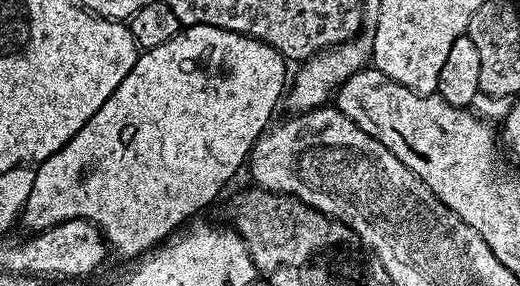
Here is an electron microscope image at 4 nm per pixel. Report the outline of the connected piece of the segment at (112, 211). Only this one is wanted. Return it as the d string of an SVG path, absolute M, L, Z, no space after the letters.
M185 26L180 33L166 40L166 44L158 44L158 48L143 51L137 57L134 68L128 73L126 80L118 84L110 100L106 100L106 104L102 104L102 108L98 108L98 112L90 116L88 123L61 150L54 152L54 156L50 156L35 167L34 188L30 188L30 200L26 200L24 205L22 226L24 222L28 232L39 232L49 230L51 226L57 226L60 222L81 218L87 222L93 222L100 229L109 247L115 253L117 250L124 258L137 257L136 259L139 259L157 249L161 243L171 239L185 225L183 222L187 218L192 218L199 210L206 209L219 196L220 189L239 170L242 170L248 161L249 154L252 153L253 144L258 141L265 130L269 129L273 121L271 118L276 110L276 101L279 98L281 101L285 97L286 83L290 78L288 66L286 59L274 48L270 48L270 44L259 42L257 38L251 38L233 30L223 30L217 26Z

